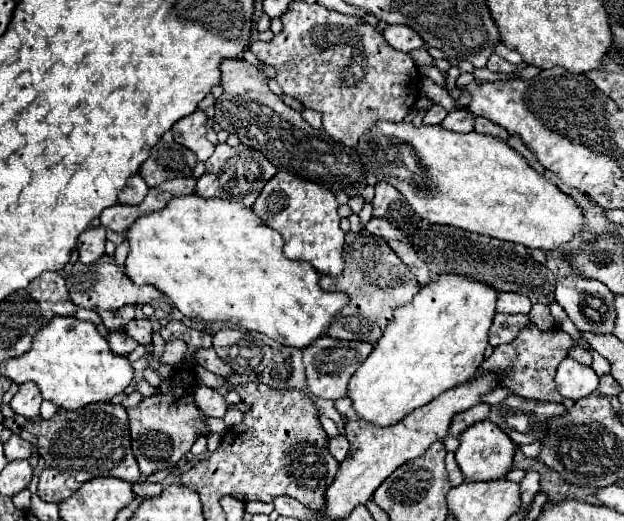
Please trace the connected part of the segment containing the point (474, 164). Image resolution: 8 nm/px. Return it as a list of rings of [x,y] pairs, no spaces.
[[[378,120],[358,140],[356,152],[360,154],[368,174],[376,176],[378,182],[392,184],[408,200],[412,210],[430,224],[446,224],[540,250],[554,250],[564,246],[572,240],[572,236],[580,232],[580,226],[584,224],[584,216],[570,196],[562,194],[548,178],[530,168],[526,158],[522,158],[514,148],[494,136],[478,132],[450,132],[440,124],[422,124],[416,128],[408,122]]]

